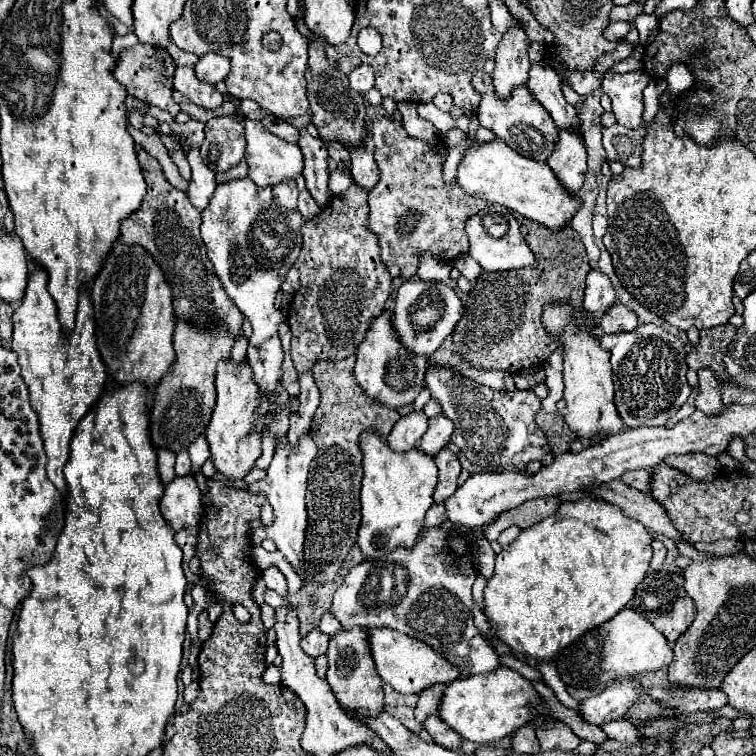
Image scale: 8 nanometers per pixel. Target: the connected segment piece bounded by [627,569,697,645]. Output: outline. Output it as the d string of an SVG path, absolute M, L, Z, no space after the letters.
M649 569L639 589L635 589L635 597L627 607L639 611L649 623L653 623L655 629L659 629L667 637L669 645L673 645L687 631L697 613L693 599L683 589L683 575L669 575L667 571L653 571L653 569Z

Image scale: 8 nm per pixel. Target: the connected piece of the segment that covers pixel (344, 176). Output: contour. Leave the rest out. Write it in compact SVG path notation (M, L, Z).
M338 168L329 175L328 188L335 194L341 194L349 188L352 182L350 171Z

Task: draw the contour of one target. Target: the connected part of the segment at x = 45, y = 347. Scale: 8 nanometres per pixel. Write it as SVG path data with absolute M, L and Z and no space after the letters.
M35 263L21 305L13 313L11 349L19 355L21 375L31 393L31 407L39 415L41 437L49 457L47 477L59 491L67 493L63 467L69 459L71 435L79 425L81 417L91 409L95 399L99 399L107 379L105 365L97 351L93 305L87 289L79 289L75 329L65 335L57 319L57 305L47 293L47 273Z

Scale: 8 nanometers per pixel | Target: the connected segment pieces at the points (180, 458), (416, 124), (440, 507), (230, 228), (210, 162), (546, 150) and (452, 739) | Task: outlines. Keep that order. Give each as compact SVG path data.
M181 449L181 451L177 453L175 471L177 471L177 475L179 475L179 477L181 477L181 475L189 475L189 471L191 471L191 459L189 459L187 449Z
M402 101L397 102L397 109L403 115L403 127L405 131L421 141L429 141L429 139L437 139L439 131L433 127L430 121L419 117L415 103Z
M433 503L425 515L423 529L428 529L447 520L444 503Z
M249 177L219 183L209 199L209 205L201 213L199 229L207 245L209 259L215 267L215 275L221 279L223 289L253 327L247 359L255 373L255 383L269 393L267 399L275 407L275 417L271 417L269 413L265 415L263 453L255 463L259 469L267 469L275 453L275 439L283 437L285 441L289 429L289 395L279 385L283 349L277 335L277 327L285 319L283 313L275 309L275 297L285 281L287 271L293 267L301 251L301 227L305 225L305 221L307 219L299 211L285 209L277 201L273 201L271 187L257 187Z
M243 115L213 117L205 123L205 141L201 143L201 157L209 169L223 173L245 157Z
M475 71L471 85L475 91L481 93L481 103L477 109L479 125L493 131L499 139L503 139L519 155L535 159L535 161L547 161L547 157L551 155L551 149L555 147L559 129L551 121L551 117L543 109L543 105L539 105L539 101L535 101L531 91L525 85L519 85L513 89L511 97L503 99L497 93L493 93L493 79L485 71Z
M429 715L423 721L423 727L427 729L427 733L431 733L433 741L445 749L455 749L461 745L461 737L459 733L455 733L455 729L451 729L445 721L439 719L439 715Z

